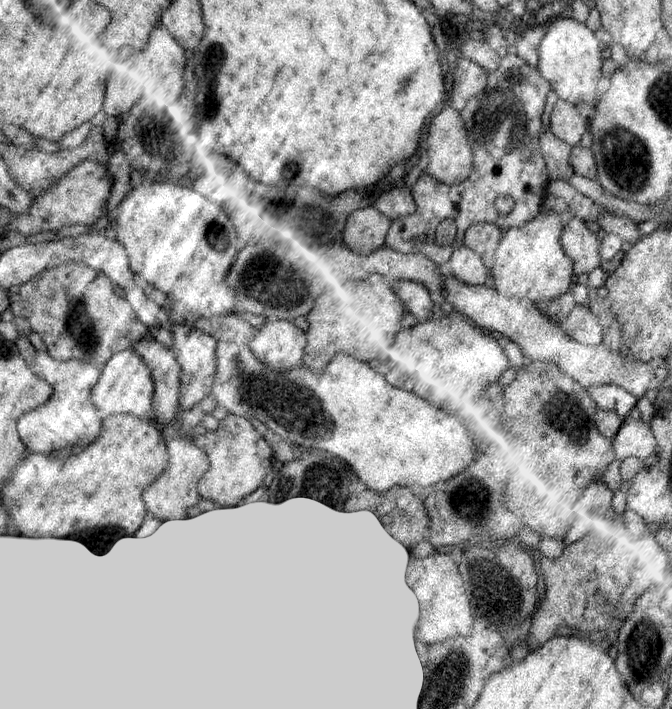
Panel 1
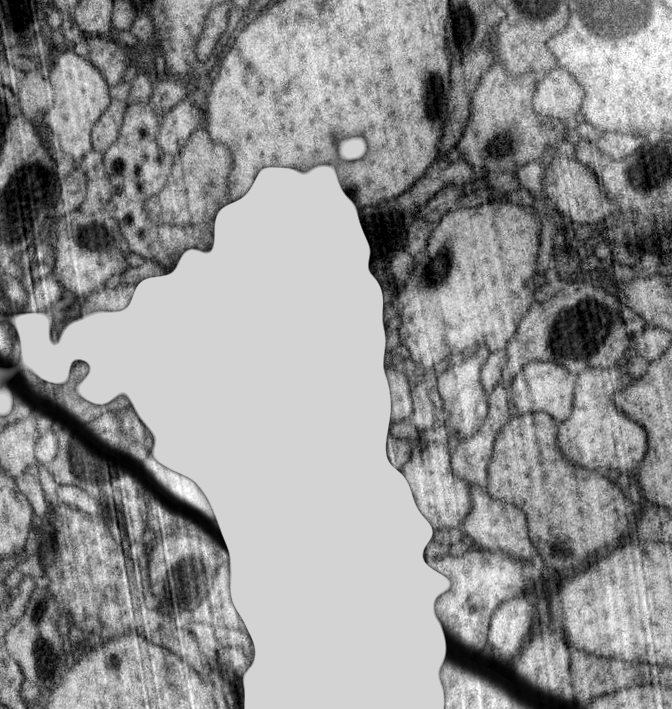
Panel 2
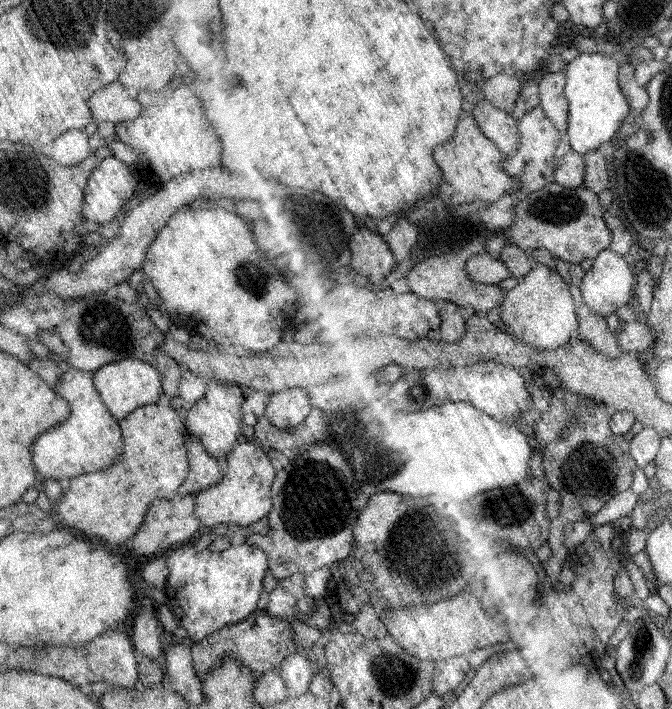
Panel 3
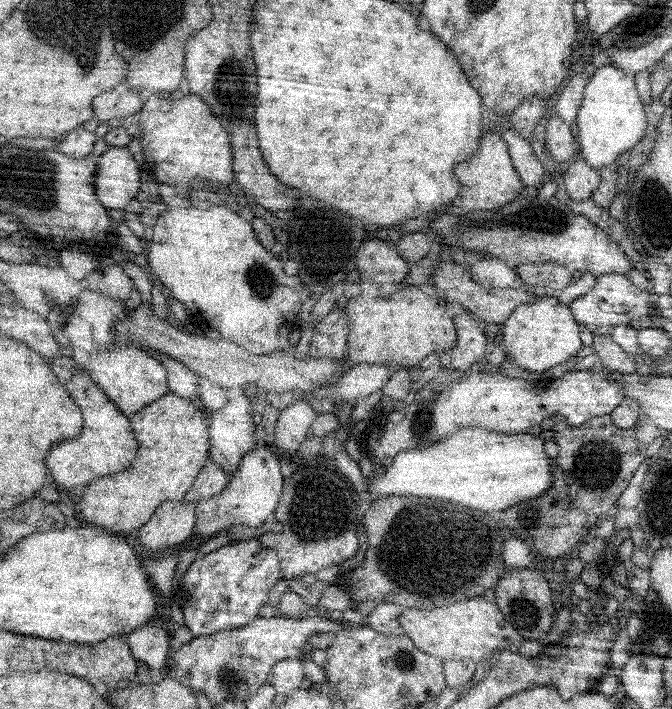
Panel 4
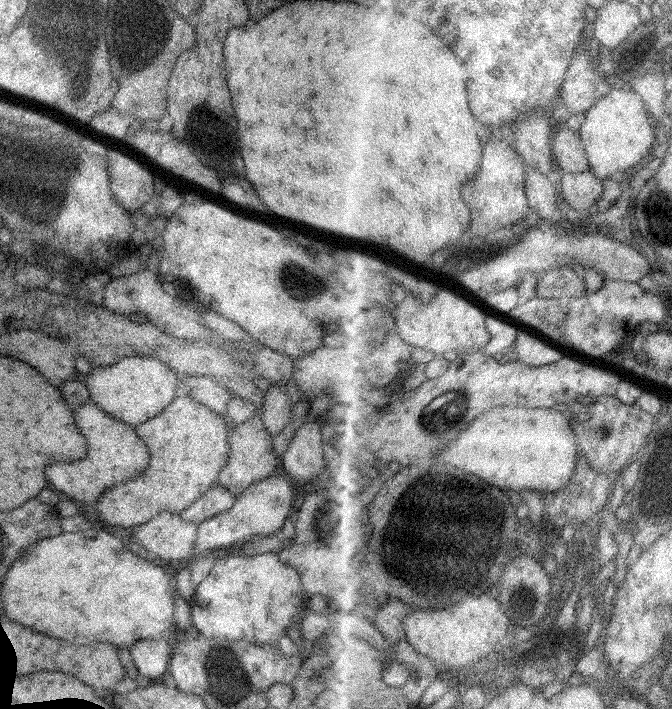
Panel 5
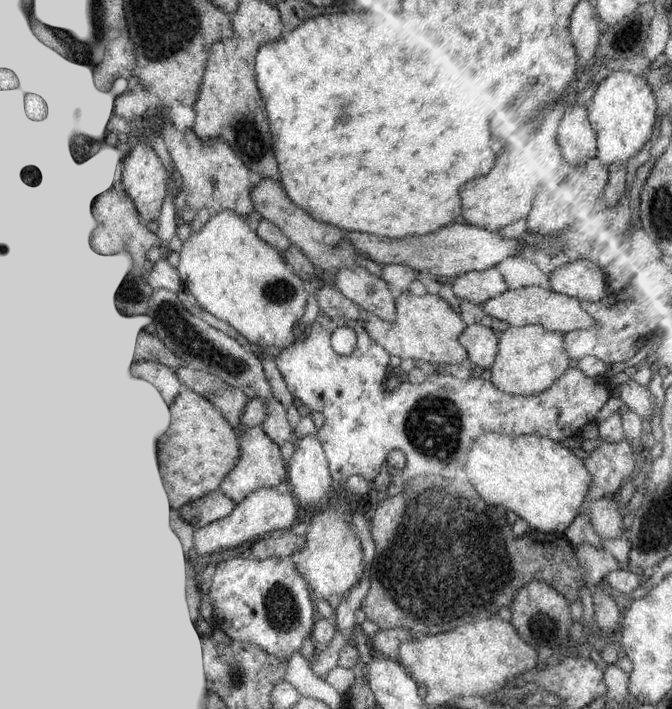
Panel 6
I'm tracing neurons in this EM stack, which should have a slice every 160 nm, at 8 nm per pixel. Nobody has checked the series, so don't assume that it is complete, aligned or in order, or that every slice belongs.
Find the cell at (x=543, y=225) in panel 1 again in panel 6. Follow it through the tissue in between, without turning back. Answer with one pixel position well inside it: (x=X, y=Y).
(x=532, y=359)

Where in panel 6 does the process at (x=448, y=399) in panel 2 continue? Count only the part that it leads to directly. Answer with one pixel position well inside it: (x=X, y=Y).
(x=263, y=466)

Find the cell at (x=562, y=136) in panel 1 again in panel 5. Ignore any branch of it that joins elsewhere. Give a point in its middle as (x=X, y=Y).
(x=583, y=88)

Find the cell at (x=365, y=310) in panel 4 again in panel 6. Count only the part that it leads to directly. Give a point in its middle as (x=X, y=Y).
(x=428, y=331)

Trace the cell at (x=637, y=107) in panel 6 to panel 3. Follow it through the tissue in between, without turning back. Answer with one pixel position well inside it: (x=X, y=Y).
(x=596, y=104)

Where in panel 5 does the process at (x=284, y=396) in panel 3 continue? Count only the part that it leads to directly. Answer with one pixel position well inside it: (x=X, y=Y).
(x=305, y=460)

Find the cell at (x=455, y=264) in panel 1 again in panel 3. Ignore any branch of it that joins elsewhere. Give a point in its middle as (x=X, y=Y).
(x=481, y=268)

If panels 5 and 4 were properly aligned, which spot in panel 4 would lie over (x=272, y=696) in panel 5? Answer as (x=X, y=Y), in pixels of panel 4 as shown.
(x=266, y=686)

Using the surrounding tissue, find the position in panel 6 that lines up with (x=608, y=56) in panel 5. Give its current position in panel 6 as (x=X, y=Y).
(x=602, y=27)

